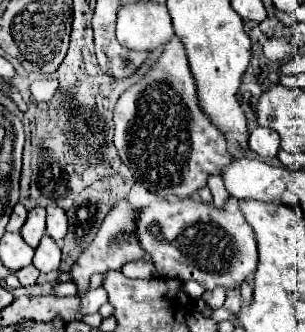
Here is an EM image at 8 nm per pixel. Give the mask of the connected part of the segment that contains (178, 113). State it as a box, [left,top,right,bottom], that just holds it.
[114,37,234,199]

